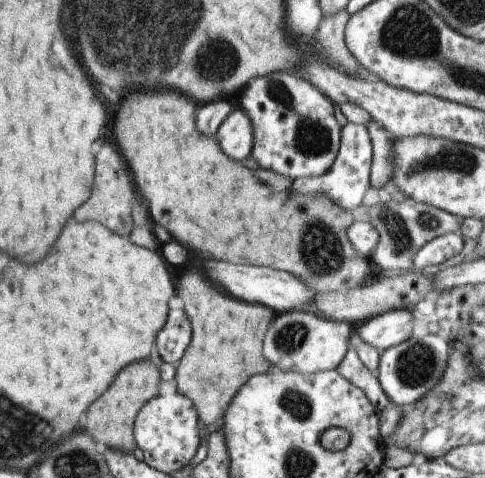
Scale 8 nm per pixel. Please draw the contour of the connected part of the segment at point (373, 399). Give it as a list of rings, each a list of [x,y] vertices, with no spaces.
[[[351,342],[346,356],[336,369],[344,378],[347,378],[354,386],[364,392],[366,398],[378,408],[378,411],[382,411],[385,406],[388,406],[390,400],[382,390],[377,375],[371,373],[371,370],[362,364],[354,342]]]

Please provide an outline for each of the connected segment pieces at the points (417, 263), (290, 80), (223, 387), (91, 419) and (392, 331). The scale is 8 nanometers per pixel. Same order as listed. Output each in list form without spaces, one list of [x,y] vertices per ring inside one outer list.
[[[456,232],[431,240],[416,253],[413,268],[416,268],[417,271],[426,270],[430,266],[442,264],[449,258],[460,254],[464,248],[464,239],[462,238],[463,236]]]
[[[278,72],[252,79],[235,98],[238,108],[242,109],[250,118],[254,127],[254,144],[252,158],[260,163],[259,168],[290,176],[290,178],[322,176],[331,169],[335,161],[341,127],[334,117],[334,104],[331,99],[319,91],[306,79],[298,74]]]
[[[184,268],[184,273],[176,282],[175,292],[184,301],[183,311],[187,314],[193,330],[190,344],[184,351],[182,358],[176,364],[175,379],[177,380],[177,392],[191,398],[196,407],[199,420],[202,420],[207,428],[220,418],[240,390],[240,387],[255,374],[264,374],[272,370],[274,366],[263,353],[263,340],[276,312],[261,304],[248,304],[233,297],[220,286],[209,281],[199,268]]]
[[[154,356],[154,362],[150,358],[132,362],[132,366],[124,368],[118,378],[112,382],[112,386],[92,402],[86,414],[86,432],[93,436],[98,442],[104,444],[105,448],[118,449],[125,453],[132,453],[137,446],[133,426],[144,403],[159,395],[158,387],[161,376],[160,358]]]
[[[391,310],[361,323],[356,331],[356,339],[383,351],[408,340],[412,336],[412,326],[413,310]]]

